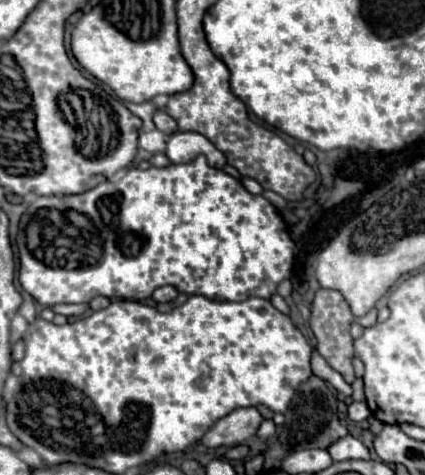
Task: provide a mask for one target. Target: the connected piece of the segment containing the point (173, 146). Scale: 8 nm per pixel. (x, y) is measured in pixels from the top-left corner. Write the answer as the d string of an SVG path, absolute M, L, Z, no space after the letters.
M176 131L170 135L166 143L166 155L172 163L188 163L196 155L204 155L210 167L222 169L226 165L226 157L222 151L214 147L204 135L190 133L190 131Z

